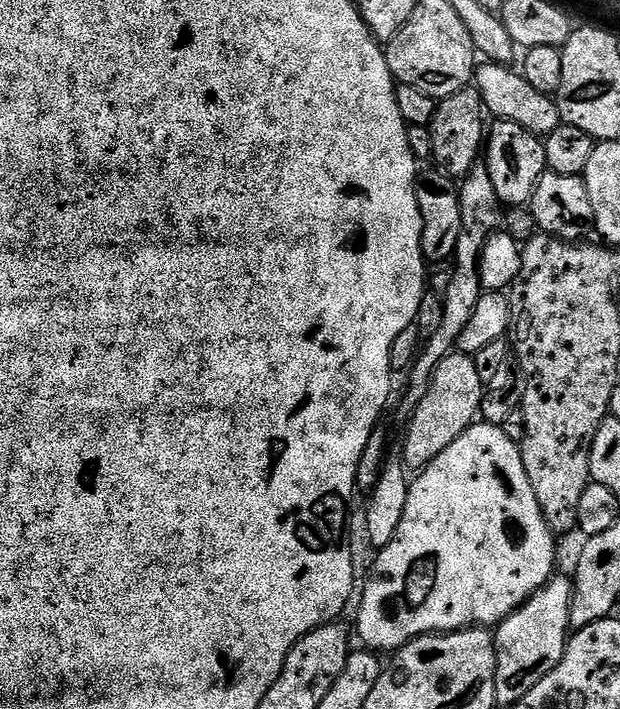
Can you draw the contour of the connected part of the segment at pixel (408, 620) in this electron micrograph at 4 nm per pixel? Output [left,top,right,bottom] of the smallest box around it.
[356,424,557,654]

